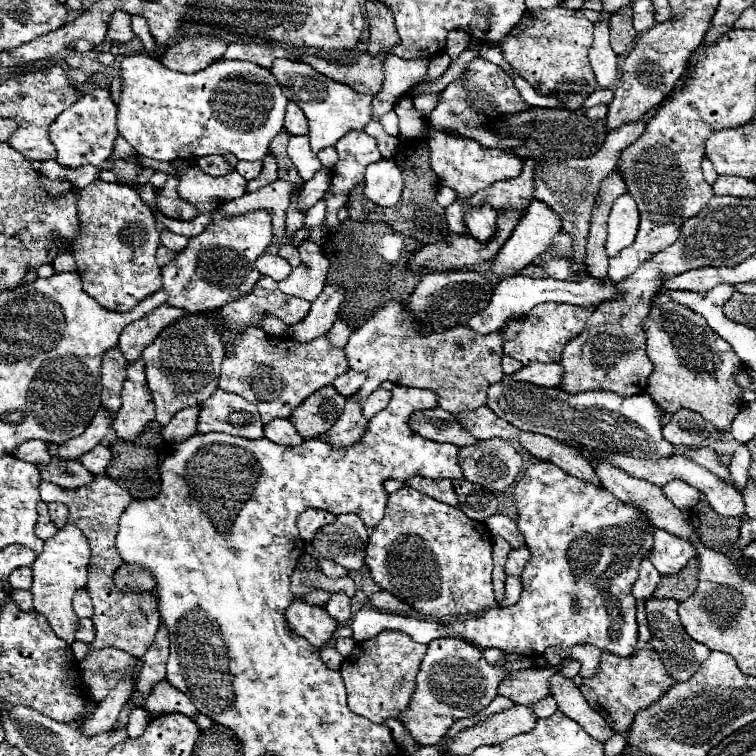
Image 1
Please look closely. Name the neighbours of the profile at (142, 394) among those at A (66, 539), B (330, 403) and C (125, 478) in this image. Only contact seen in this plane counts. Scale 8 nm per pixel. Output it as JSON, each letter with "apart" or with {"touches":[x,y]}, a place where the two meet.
{"A":"apart","B":"apart","C":{"touches":[137,436]}}

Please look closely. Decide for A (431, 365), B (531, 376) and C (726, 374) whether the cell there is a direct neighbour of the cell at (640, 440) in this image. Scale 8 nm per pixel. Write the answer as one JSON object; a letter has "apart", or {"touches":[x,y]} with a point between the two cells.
{"A":{"touches":[490,387]},"B":{"touches":[532,383]},"C":{"touches":[655,401]}}

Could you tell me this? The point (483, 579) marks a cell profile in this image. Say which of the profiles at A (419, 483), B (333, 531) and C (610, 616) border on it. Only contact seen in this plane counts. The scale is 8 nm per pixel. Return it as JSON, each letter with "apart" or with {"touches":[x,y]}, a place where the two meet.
{"A":{"touches":[433,497]},"B":{"touches":[366,547]},"C":{"touches":[465,617]}}

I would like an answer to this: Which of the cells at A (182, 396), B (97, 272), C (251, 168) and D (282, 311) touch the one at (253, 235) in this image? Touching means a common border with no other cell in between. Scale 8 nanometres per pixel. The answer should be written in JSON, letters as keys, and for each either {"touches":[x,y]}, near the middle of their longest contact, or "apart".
{"A":{"touches":[201,312]},"B":{"touches":[161,278]},"C":"apart","D":{"touches":[240,297]}}

